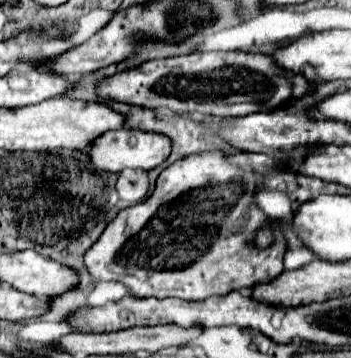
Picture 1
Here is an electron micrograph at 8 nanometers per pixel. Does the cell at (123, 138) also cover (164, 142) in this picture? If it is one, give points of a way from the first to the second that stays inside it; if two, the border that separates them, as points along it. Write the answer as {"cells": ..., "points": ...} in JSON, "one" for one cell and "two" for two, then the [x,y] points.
{"cells":"one","points":[[122,146],[139,154]]}

